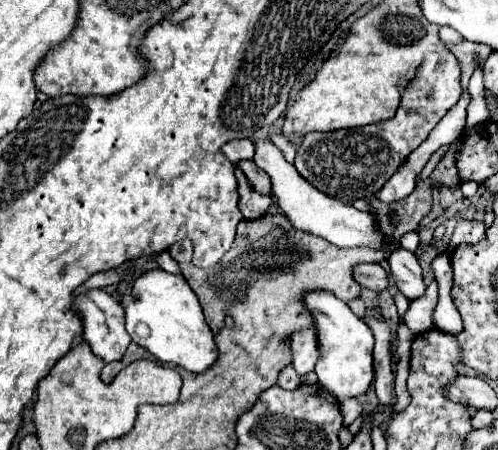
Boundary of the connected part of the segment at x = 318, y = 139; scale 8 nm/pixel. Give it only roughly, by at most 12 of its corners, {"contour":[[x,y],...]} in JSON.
{"contour":[[428,53],[392,119],[310,133],[294,167],[370,199],[458,103],[460,63]]}

